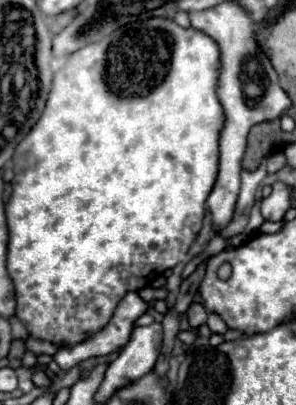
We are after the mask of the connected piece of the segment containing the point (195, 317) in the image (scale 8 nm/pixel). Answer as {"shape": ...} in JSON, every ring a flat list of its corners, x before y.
{"shape":[[192,304,192,306,188,308,186,316,188,316,190,326,192,326,192,328,198,328,200,324,204,324,204,322,206,322,208,312,206,312,206,308,204,308,204,306,200,306,200,304]]}

